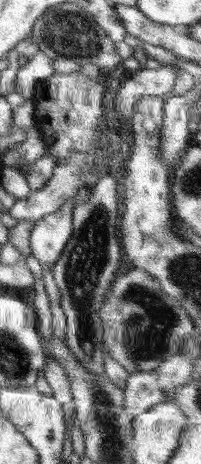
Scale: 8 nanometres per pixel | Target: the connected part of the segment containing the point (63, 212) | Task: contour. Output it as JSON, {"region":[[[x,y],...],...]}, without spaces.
{"region":[[[83,185],[79,192],[63,206],[34,222],[29,237],[29,246],[32,257],[38,259],[42,267],[51,267],[60,257],[64,246],[70,240],[73,232],[72,210],[76,204],[85,202],[94,185]]]}

